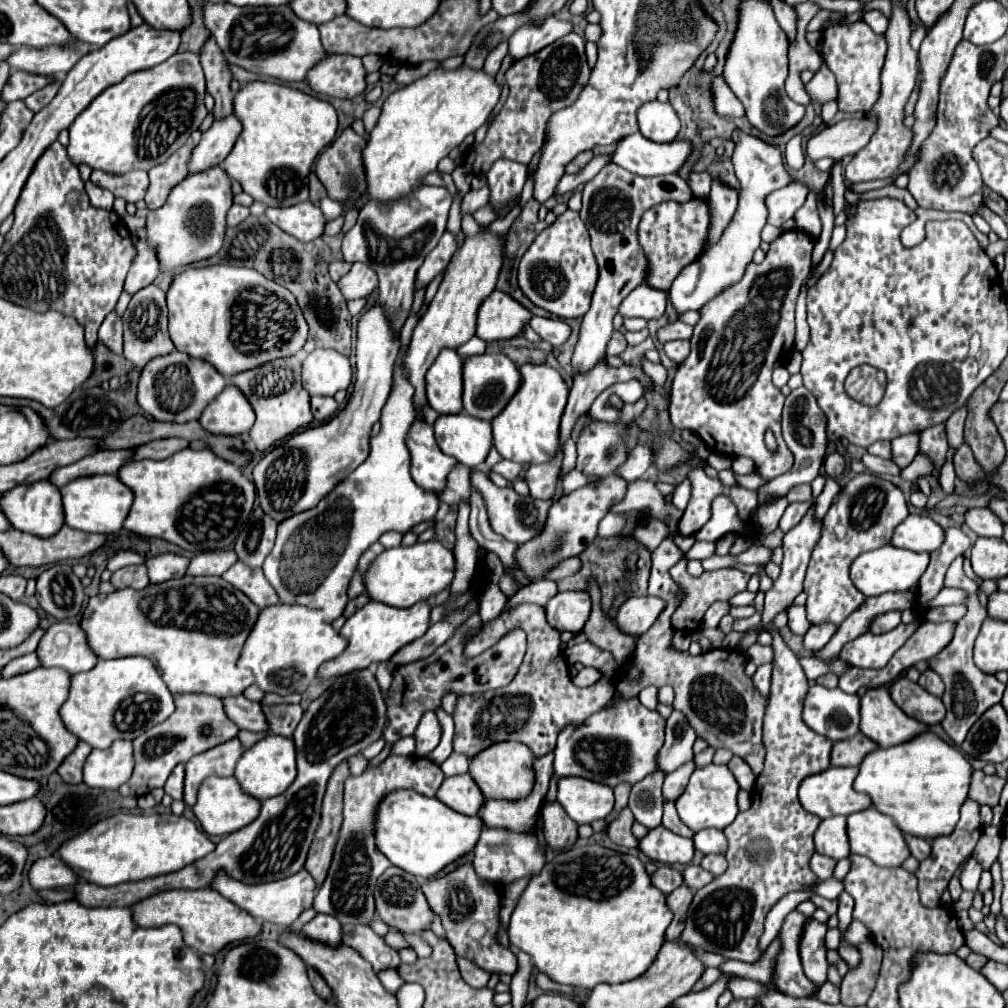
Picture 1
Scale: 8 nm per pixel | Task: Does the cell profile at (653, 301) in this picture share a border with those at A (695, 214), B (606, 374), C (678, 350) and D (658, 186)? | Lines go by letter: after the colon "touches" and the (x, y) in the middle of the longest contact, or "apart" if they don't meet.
A: touches (655, 287)
B: apart
C: apart
D: touches (627, 295)

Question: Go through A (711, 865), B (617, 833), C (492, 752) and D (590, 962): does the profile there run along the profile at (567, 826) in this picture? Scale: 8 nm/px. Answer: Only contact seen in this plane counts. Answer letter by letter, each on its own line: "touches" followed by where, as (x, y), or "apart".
A: apart
B: apart
C: apart
D: touches (568, 848)

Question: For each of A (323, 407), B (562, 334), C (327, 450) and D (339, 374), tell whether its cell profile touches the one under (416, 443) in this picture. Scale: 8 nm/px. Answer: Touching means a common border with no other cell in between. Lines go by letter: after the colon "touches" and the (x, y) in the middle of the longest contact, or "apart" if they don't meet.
A: apart
B: apart
C: apart
D: apart

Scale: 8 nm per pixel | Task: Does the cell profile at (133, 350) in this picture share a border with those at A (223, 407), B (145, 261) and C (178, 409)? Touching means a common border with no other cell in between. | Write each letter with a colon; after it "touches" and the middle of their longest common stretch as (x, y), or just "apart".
A: apart
B: touches (141, 288)
C: touches (155, 357)

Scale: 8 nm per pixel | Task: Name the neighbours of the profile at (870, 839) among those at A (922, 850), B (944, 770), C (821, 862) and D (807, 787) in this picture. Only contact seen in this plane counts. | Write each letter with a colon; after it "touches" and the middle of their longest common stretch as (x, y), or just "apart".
A: touches (907, 844)
B: touches (889, 816)
C: apart
D: touches (859, 810)

